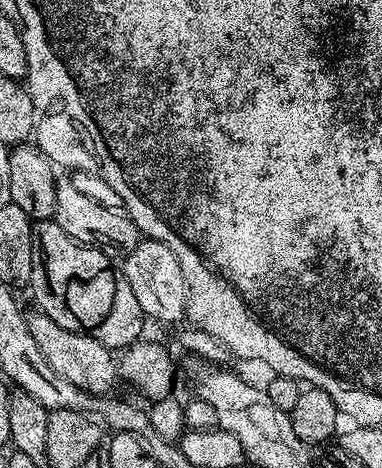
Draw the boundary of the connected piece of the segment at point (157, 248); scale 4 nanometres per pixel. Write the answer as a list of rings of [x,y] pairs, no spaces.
[[[154,238],[142,239],[123,261],[125,266],[122,265],[121,271],[131,286],[140,310],[148,319],[153,321],[154,318],[157,322],[177,322],[186,317],[189,308],[189,281],[185,279],[181,262],[175,256],[175,252],[167,248],[167,244]]]

